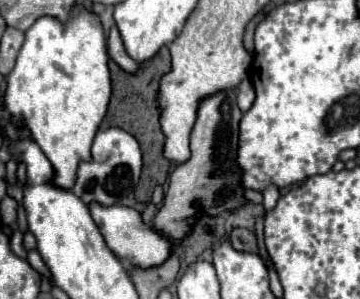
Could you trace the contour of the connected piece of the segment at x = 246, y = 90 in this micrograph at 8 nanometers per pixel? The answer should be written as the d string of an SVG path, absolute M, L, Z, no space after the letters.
M247 79L239 83L239 97L237 99L239 99L239 109L241 111L247 111L253 105L253 101L255 101L255 89L253 89L253 85Z

